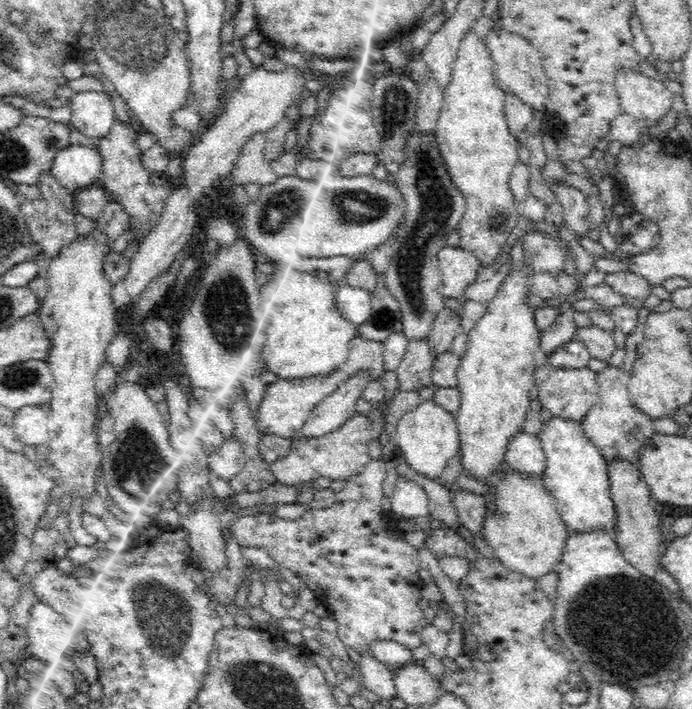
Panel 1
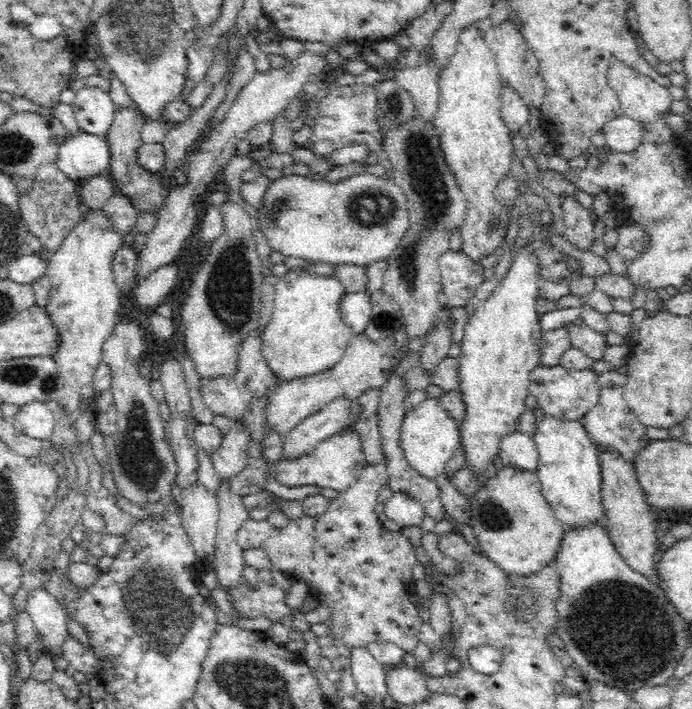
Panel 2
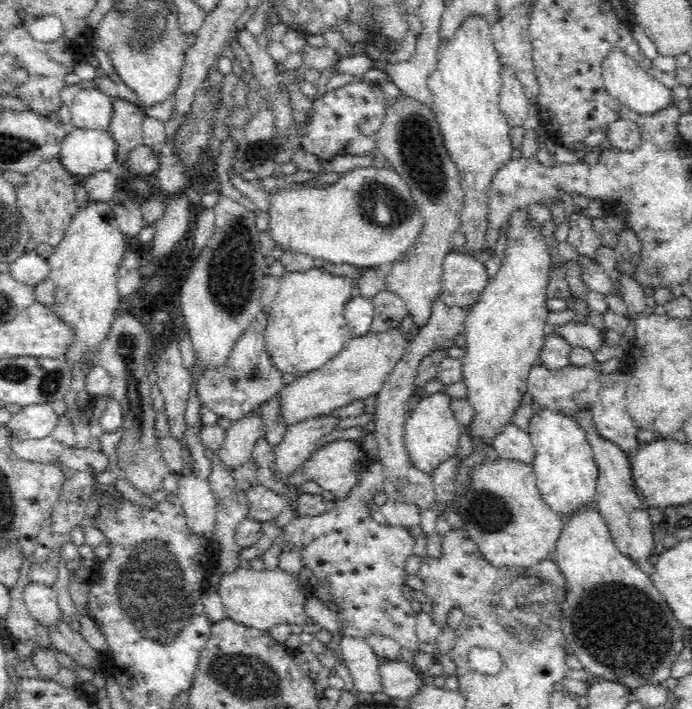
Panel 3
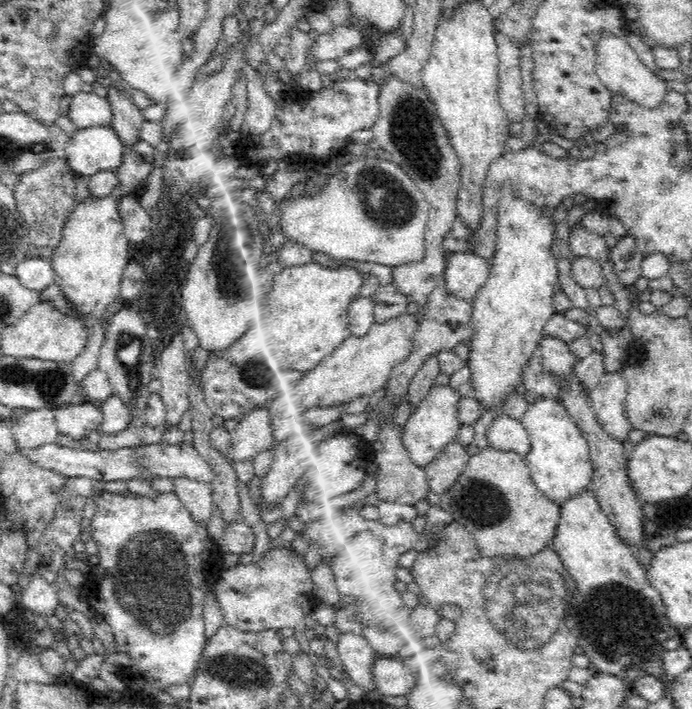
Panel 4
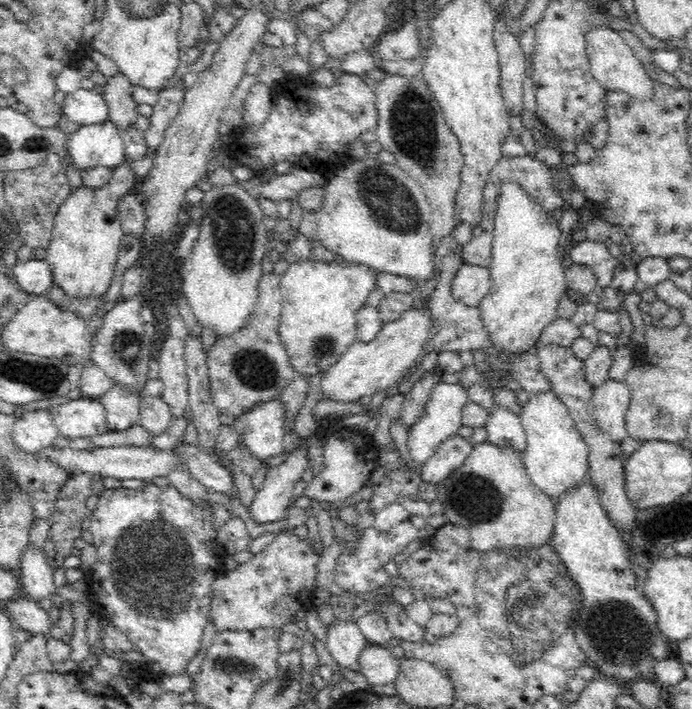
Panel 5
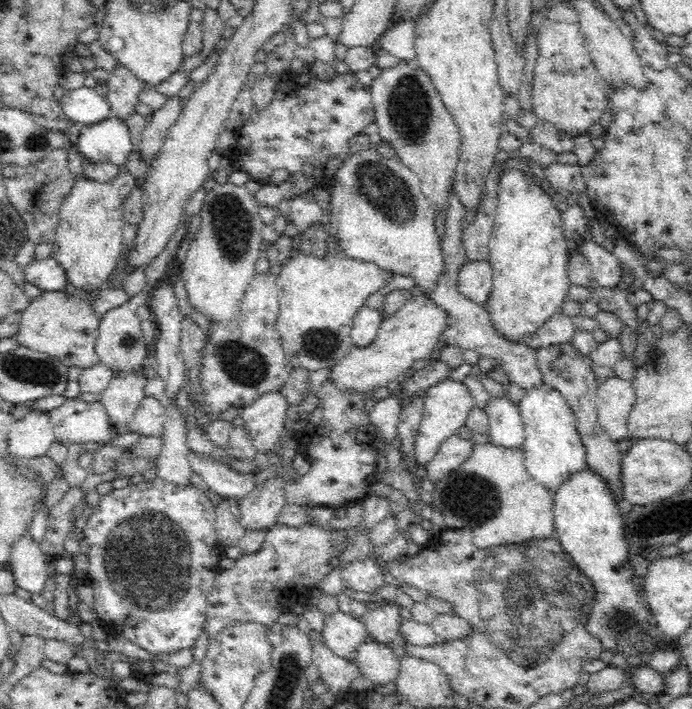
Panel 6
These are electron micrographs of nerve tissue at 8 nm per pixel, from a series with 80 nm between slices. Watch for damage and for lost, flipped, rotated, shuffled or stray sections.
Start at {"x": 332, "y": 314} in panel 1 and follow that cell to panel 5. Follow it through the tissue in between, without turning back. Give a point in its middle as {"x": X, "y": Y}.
{"x": 321, "y": 302}

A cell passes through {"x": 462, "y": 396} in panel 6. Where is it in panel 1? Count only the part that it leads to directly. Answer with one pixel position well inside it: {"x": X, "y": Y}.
{"x": 428, "y": 436}

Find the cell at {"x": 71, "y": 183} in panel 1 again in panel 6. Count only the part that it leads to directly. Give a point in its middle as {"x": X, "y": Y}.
{"x": 109, "y": 141}

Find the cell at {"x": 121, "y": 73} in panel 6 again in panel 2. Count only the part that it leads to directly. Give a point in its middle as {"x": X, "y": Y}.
{"x": 145, "y": 190}

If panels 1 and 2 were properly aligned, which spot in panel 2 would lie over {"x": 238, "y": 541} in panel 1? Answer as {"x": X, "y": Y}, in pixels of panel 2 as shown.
{"x": 236, "y": 546}

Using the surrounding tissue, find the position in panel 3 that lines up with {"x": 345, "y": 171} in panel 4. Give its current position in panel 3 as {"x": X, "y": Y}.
{"x": 346, "y": 174}

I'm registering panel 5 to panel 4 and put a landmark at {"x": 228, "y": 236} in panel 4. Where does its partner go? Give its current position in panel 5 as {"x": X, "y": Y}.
{"x": 225, "y": 230}

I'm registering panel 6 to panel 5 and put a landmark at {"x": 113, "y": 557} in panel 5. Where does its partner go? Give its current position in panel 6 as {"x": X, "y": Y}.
{"x": 109, "y": 558}

